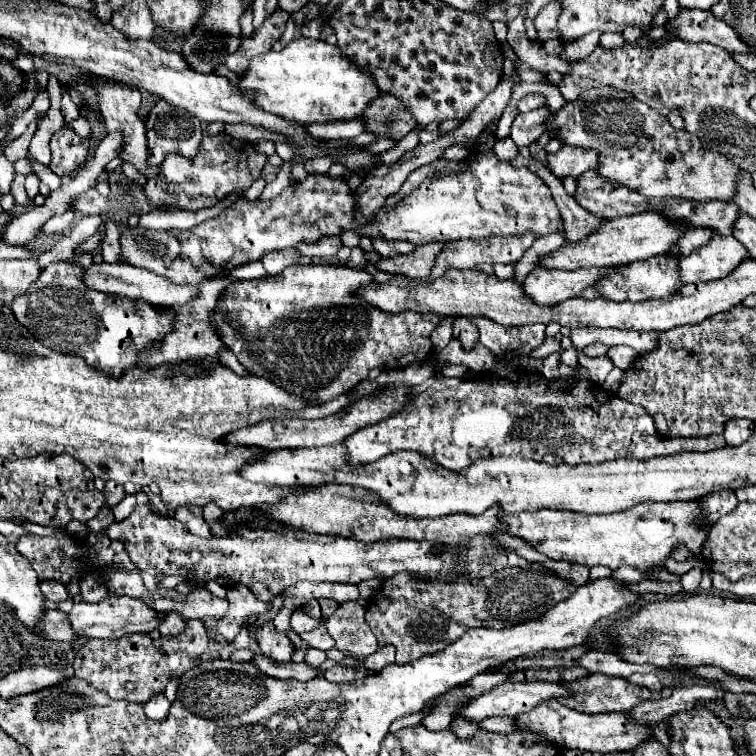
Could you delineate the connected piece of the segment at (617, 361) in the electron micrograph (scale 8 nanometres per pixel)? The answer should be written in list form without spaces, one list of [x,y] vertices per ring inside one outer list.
[[[616,345],[616,347],[612,347],[612,349],[608,351],[608,357],[612,359],[612,363],[614,363],[616,367],[620,367],[620,369],[628,369],[628,367],[634,363],[636,355],[638,355],[638,353],[636,353],[632,347],[626,347],[626,345]]]

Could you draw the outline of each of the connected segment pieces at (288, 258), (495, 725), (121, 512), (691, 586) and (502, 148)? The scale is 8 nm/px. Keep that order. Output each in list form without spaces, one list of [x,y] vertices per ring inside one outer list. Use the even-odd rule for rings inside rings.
[[[290,247],[290,249],[284,249],[284,251],[272,251],[272,253],[264,255],[264,267],[266,267],[268,275],[276,275],[282,269],[298,263],[300,257],[302,257],[302,253],[296,247]]]
[[[488,717],[480,723],[480,729],[488,729],[496,733],[510,733],[510,731],[518,731],[518,725],[516,725],[516,717]]]
[[[126,495],[124,501],[120,501],[118,505],[112,507],[114,519],[126,519],[134,511],[134,505],[136,505],[136,497],[134,495]]]
[[[690,569],[688,573],[682,575],[682,587],[686,593],[696,593],[698,591],[698,585],[700,585],[700,579],[702,579],[702,569]]]
[[[508,136],[502,140],[496,140],[493,151],[499,159],[511,161],[516,157],[518,148]]]

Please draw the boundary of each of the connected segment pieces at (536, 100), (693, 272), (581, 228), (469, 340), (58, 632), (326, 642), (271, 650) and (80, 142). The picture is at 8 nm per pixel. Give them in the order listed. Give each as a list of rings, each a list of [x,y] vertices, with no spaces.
[[[530,93],[530,95],[526,95],[526,97],[520,99],[520,103],[518,103],[518,111],[520,111],[520,113],[526,113],[526,111],[538,109],[538,107],[542,107],[542,105],[546,105],[546,99],[544,99],[542,95],[534,95],[534,93]]]
[[[716,235],[708,245],[694,249],[688,257],[680,259],[680,279],[684,279],[684,283],[722,279],[746,257],[742,243],[734,237]]]
[[[536,159],[530,161],[528,165],[530,171],[534,171],[536,175],[540,175],[544,179],[544,183],[550,187],[552,197],[560,209],[560,215],[564,219],[564,233],[568,241],[576,241],[576,239],[584,239],[586,235],[590,235],[602,221],[596,219],[594,215],[590,215],[586,209],[582,209],[562,187],[562,181],[556,179],[554,175],[550,175],[550,171],[538,163]]]
[[[456,319],[454,321],[454,335],[456,339],[462,343],[462,349],[464,351],[470,351],[474,349],[474,345],[478,343],[478,331],[476,331],[476,325],[470,323],[468,319]]]
[[[46,611],[44,621],[42,621],[42,631],[46,639],[54,639],[54,641],[74,643],[80,639],[80,635],[76,635],[72,627],[68,627],[66,613],[62,611]]]
[[[320,625],[308,633],[300,633],[300,637],[310,645],[310,647],[316,647],[316,649],[322,649],[322,651],[328,651],[334,647],[334,639],[328,635],[326,627]]]
[[[264,623],[256,635],[256,641],[258,641],[262,653],[266,657],[270,657],[272,661],[284,663],[284,661],[290,661],[294,655],[292,641],[284,633],[278,633],[274,623]]]
[[[62,127],[50,139],[52,161],[50,161],[48,167],[58,177],[70,175],[70,173],[74,173],[76,169],[80,169],[84,165],[86,155],[88,155],[88,147],[90,147],[90,139],[88,137],[80,137],[70,127]]]

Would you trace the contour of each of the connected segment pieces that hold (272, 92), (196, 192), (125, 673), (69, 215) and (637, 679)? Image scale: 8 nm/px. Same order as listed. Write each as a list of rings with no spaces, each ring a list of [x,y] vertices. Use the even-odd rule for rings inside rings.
[[[292,39],[282,51],[270,51],[266,55],[256,55],[248,65],[248,71],[242,75],[238,87],[248,93],[254,93],[254,103],[268,113],[280,115],[282,119],[290,119],[296,123],[326,123],[326,121],[346,121],[358,117],[366,105],[380,95],[374,79],[368,73],[362,73],[352,61],[342,57],[336,45],[328,45],[322,39]]]
[[[220,133],[214,137],[204,137],[200,143],[200,151],[196,157],[184,155],[168,155],[160,165],[160,175],[156,179],[148,179],[144,185],[144,193],[148,203],[154,207],[166,207],[166,211],[200,211],[204,207],[216,205],[220,199],[228,195],[244,197],[248,187],[260,177],[268,157],[248,145],[244,141],[232,139],[228,133]]]
[[[190,619],[186,631],[176,637],[152,639],[148,633],[124,635],[124,639],[90,639],[74,659],[74,675],[90,683],[92,687],[108,693],[112,699],[126,699],[136,703],[150,701],[152,695],[164,693],[168,681],[178,679],[194,667],[194,659],[208,647],[208,635],[200,621]],[[126,683],[134,683],[134,691],[126,691]]]
[[[66,211],[62,215],[54,215],[50,217],[42,229],[40,229],[40,235],[54,235],[54,233],[62,233],[70,227],[70,223],[74,221],[74,211]]]
[[[636,673],[636,675],[626,677],[626,681],[636,683],[636,685],[644,685],[644,687],[650,687],[652,691],[656,691],[656,689],[660,687],[660,681],[658,681],[658,677],[656,677],[654,673],[650,673],[650,675],[640,675],[640,673]]]

